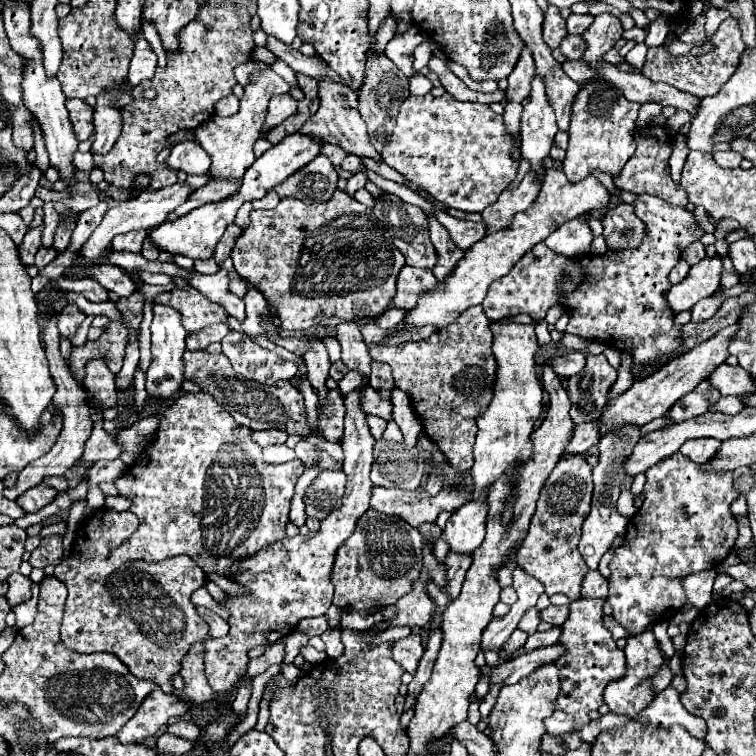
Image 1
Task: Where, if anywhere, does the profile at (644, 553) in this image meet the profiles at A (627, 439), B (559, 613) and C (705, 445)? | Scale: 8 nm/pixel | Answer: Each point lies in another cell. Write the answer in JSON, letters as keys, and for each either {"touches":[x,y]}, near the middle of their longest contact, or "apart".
{"A":{"touches":[625,527]},"B":"apart","C":{"touches":[689,458]}}

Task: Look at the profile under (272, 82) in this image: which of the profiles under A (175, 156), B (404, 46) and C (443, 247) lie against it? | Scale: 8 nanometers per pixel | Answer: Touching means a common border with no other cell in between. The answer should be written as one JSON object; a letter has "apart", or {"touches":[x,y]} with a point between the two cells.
{"A":{"touches":[205,152]},"B":"apart","C":"apart"}

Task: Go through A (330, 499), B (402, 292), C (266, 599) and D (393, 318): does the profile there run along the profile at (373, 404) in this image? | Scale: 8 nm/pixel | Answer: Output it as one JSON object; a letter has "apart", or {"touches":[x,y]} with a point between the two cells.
{"A":"apart","B":"apart","C":{"touches":[359,403]},"D":"apart"}

